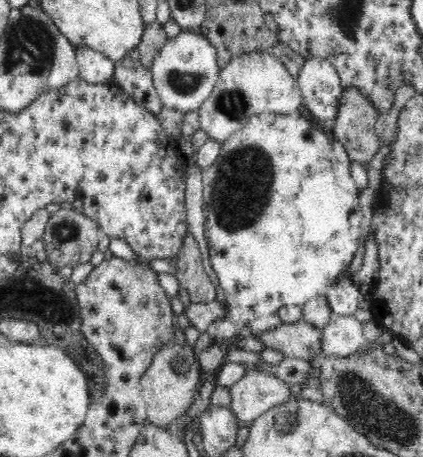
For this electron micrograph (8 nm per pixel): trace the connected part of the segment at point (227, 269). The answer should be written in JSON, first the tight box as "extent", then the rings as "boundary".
{"extent":[202,113,363,338],"boundary":[[[263,113],[253,115],[248,123],[235,131],[225,142],[216,161],[202,170],[202,191],[205,214],[205,238],[209,247],[209,262],[217,275],[217,282],[223,289],[226,304],[231,308],[231,320],[239,326],[241,333],[236,337],[253,338],[250,323],[257,317],[272,319],[272,314],[278,312],[282,306],[304,305],[316,297],[325,297],[348,275],[348,268],[359,248],[360,225],[363,218],[359,204],[359,189],[355,186],[349,168],[337,161],[333,154],[332,141],[327,138],[323,130],[314,121],[303,116],[283,116],[277,113]]]}

